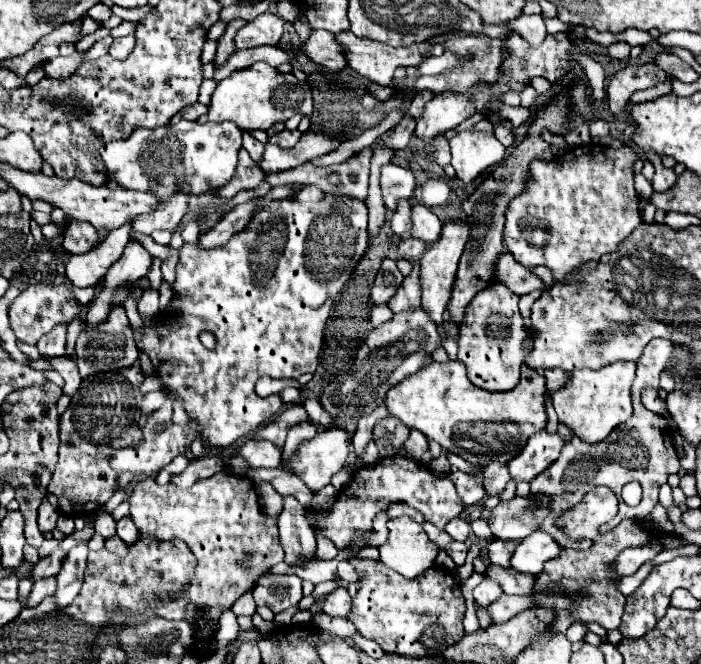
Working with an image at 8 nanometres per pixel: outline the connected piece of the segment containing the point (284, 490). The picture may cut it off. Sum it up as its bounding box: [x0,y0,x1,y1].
[254,468,311,508]

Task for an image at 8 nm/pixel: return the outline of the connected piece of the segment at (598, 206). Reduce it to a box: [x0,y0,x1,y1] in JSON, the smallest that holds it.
[503,144,642,282]

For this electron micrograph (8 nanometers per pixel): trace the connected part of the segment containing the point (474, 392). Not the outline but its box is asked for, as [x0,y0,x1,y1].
[386,360,546,466]

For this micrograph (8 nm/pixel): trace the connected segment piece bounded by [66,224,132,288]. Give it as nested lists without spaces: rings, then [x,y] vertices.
[[[130,224],[112,230],[94,250],[80,254],[80,256],[70,256],[66,262],[66,278],[78,286],[78,288],[90,288],[96,286],[108,268],[122,256],[124,246],[130,240]]]

